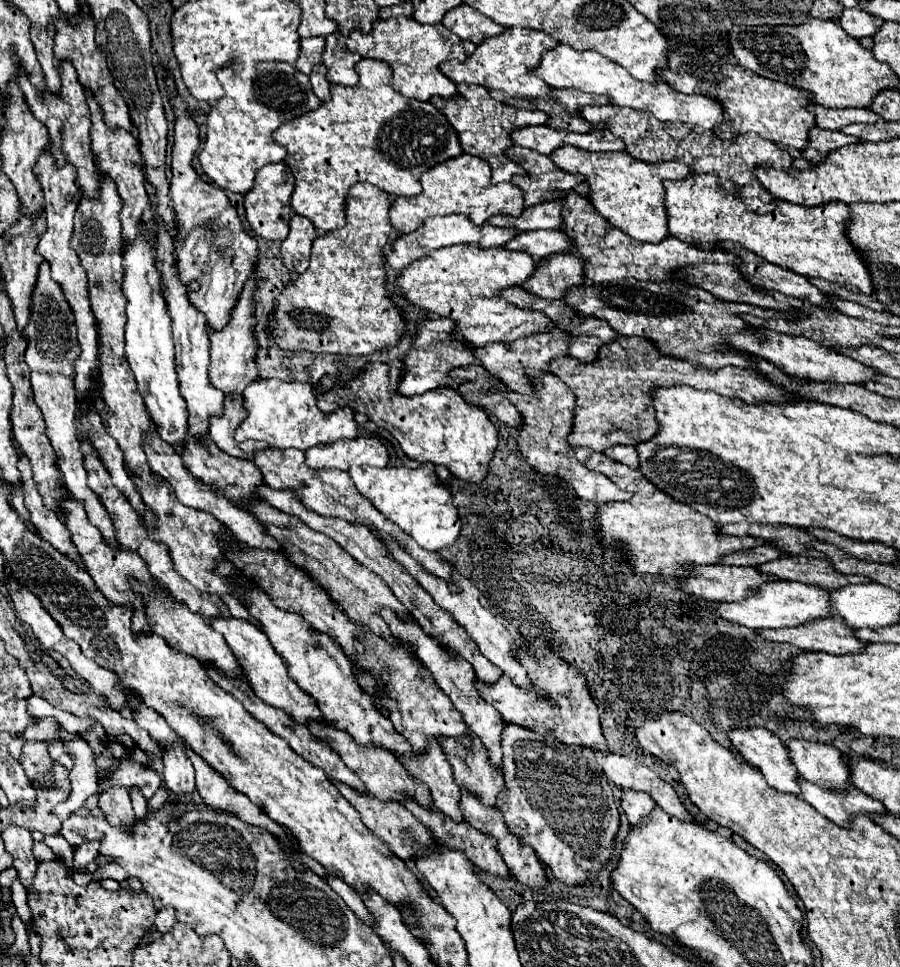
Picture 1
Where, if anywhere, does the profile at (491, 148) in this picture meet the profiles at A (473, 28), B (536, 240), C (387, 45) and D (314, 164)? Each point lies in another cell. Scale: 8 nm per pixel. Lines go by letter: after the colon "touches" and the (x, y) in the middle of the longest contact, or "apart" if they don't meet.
A: apart
B: apart
C: touches (454, 94)
D: touches (454, 129)

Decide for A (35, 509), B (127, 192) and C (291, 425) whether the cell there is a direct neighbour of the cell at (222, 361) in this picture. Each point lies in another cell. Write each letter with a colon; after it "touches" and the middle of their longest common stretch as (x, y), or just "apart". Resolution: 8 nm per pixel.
A: apart
B: apart
C: touches (249, 384)

